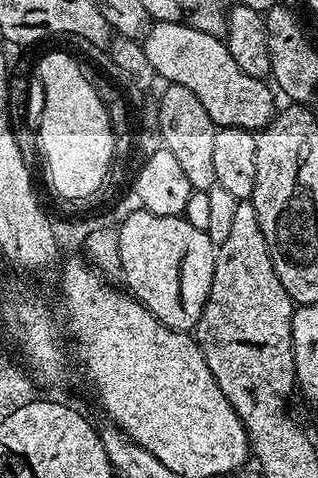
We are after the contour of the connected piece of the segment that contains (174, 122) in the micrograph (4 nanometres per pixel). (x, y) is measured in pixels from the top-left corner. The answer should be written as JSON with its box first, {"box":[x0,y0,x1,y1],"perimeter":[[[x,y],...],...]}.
{"box":[158,83,216,193],"perimeter":[[[166,83],[158,99],[158,131],[162,134],[161,146],[173,153],[176,162],[184,169],[188,185],[195,192],[205,193],[216,186],[216,169],[212,165],[212,153],[216,142],[216,124],[208,117],[208,109],[200,105],[200,97],[192,89],[184,89],[179,83]]]}

